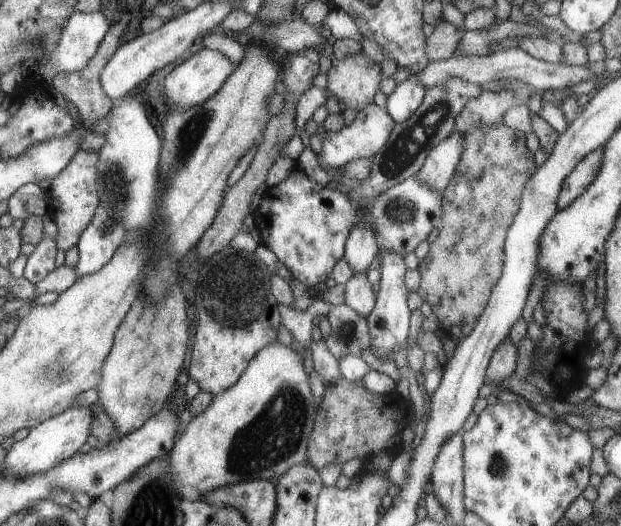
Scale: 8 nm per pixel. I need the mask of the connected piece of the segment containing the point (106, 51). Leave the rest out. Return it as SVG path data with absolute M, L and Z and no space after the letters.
M125 20L112 24L100 40L94 55L92 55L82 69L70 71L70 73L56 73L50 81L50 86L56 89L66 102L74 105L78 112L78 119L80 119L80 122L84 126L90 126L102 120L109 113L110 107L113 105L113 101L105 93L102 93L102 87L100 87L100 71L102 71L102 67L106 65L108 59L114 55L114 51L120 46L120 35L122 35L124 27Z

